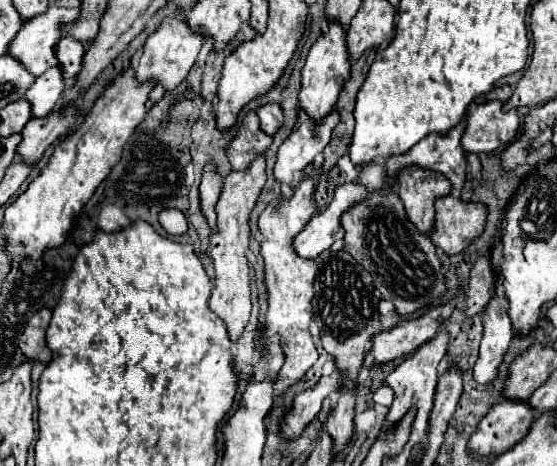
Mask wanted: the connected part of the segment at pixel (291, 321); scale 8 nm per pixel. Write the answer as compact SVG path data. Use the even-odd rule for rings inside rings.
M311 178L301 180L293 188L293 196L287 202L281 202L277 208L271 204L259 216L259 234L261 234L261 256L265 260L265 282L269 292L269 310L265 316L267 336L277 334L279 344L285 354L285 364L277 372L275 392L281 396L289 386L299 382L303 374L315 364L317 348L309 334L311 322L311 296L313 296L313 278L317 266L313 260L303 260L293 250L293 236L303 230L303 226L315 216L317 206L313 202L315 182Z

